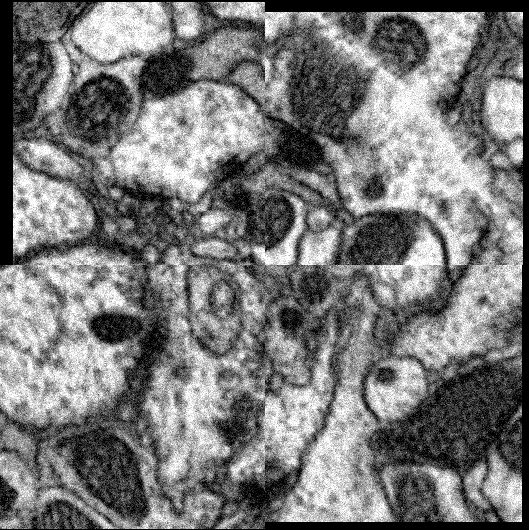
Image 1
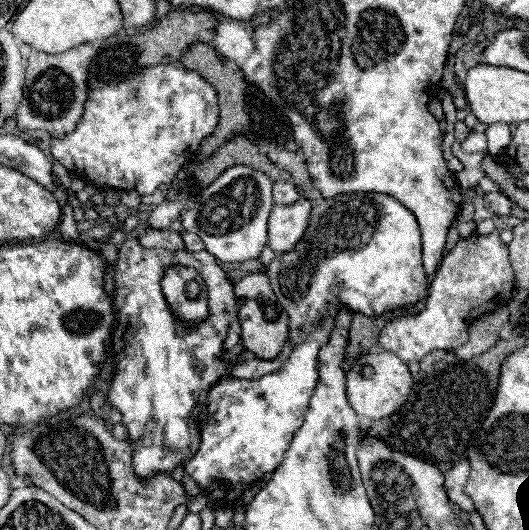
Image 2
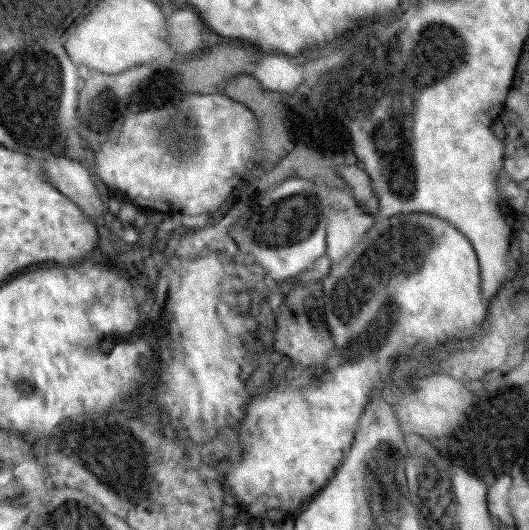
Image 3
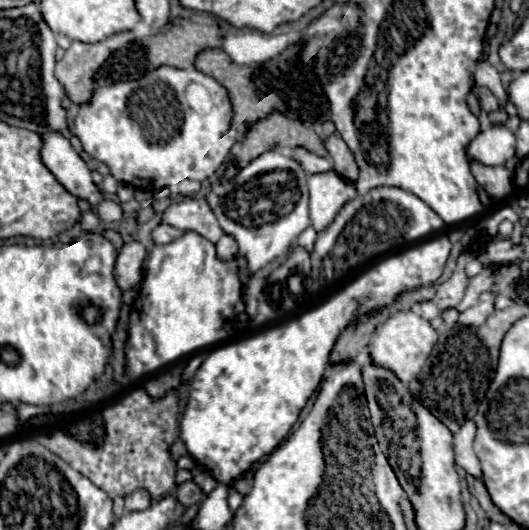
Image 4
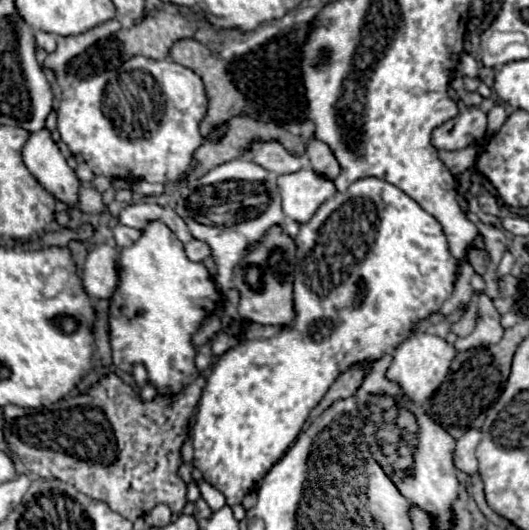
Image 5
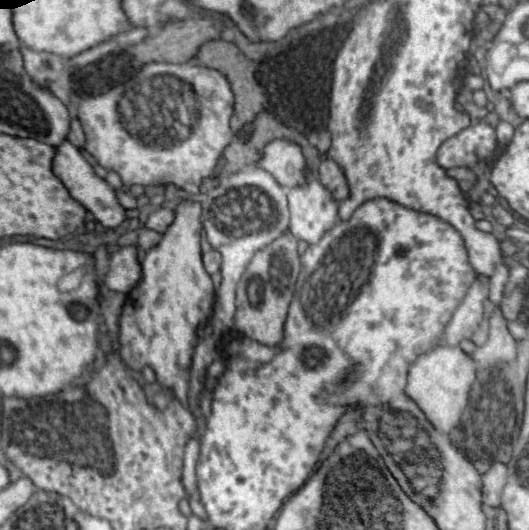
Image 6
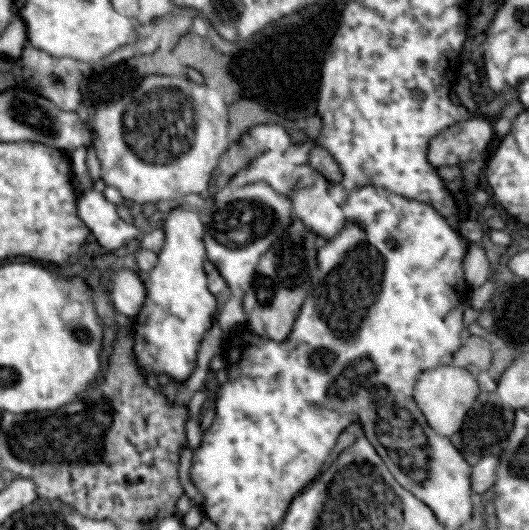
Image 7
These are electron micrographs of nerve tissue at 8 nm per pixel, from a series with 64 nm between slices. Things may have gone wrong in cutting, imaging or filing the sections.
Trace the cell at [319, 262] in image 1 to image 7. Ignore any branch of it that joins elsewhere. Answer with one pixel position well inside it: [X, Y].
[323, 208]

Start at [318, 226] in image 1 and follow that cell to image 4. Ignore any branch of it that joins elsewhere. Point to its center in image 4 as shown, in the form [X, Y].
[313, 164]

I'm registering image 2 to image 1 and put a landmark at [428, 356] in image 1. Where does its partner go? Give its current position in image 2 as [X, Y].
[405, 351]

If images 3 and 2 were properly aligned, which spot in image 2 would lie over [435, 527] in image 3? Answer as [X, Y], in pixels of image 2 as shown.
[391, 510]

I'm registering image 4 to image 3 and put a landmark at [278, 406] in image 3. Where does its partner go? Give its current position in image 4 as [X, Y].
[238, 360]

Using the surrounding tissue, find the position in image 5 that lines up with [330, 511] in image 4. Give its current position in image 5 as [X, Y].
[322, 522]

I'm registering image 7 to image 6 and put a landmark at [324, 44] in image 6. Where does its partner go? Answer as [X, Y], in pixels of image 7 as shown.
[305, 37]

